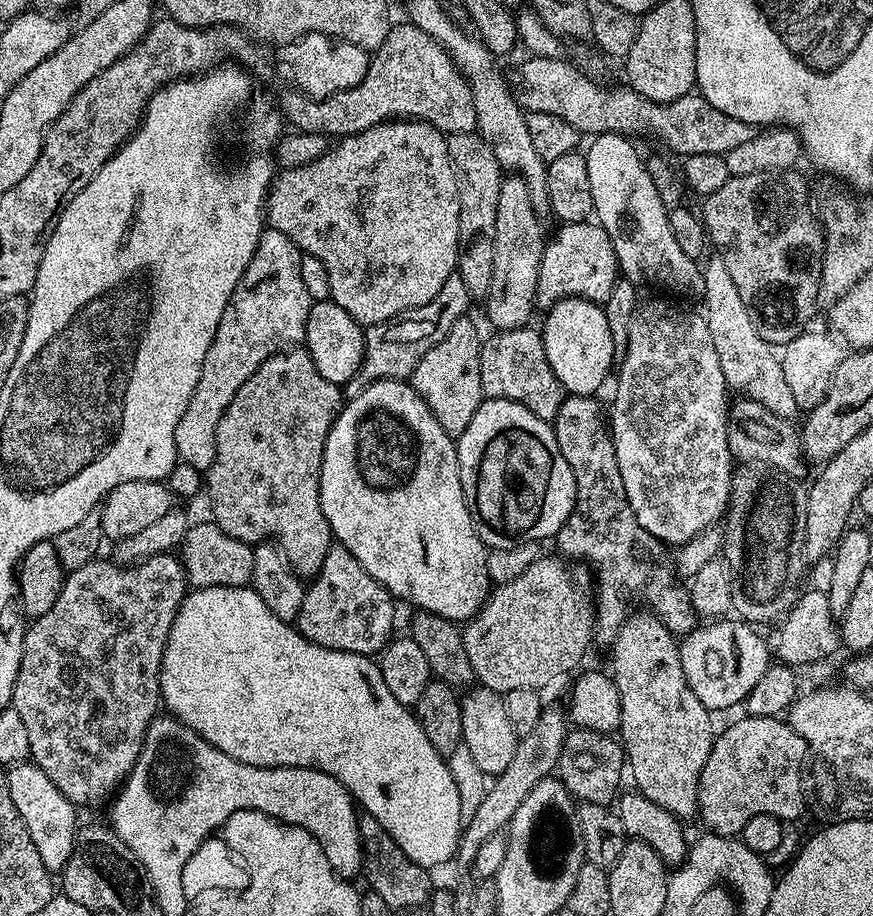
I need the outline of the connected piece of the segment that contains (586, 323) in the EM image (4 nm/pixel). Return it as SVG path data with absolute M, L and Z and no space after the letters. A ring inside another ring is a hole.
M566 297L547 309L542 327L546 362L558 378L565 393L573 396L592 396L604 384L608 371L614 368L612 355L614 342L610 338L610 326L606 326L606 314L601 305L581 297Z

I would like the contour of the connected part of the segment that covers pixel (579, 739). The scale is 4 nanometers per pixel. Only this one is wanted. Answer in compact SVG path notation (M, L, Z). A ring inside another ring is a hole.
M578 727L567 733L558 765L558 779L580 804L611 805L621 791L623 776L625 779L626 757L624 747L615 735Z

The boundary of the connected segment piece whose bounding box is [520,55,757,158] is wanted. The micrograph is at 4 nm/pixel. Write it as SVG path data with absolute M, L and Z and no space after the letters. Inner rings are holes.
M529 55L527 59L520 68L523 107L528 112L554 114L554 118L570 122L576 132L589 132L592 138L607 132L627 137L653 136L670 151L677 152L677 157L683 158L694 154L725 156L757 134L753 125L730 118L730 114L722 114L722 110L710 106L710 102L706 102L706 98L695 91L686 93L682 98L674 98L674 102L655 104L627 86L603 88L598 81L591 80L586 73L567 64L564 58Z

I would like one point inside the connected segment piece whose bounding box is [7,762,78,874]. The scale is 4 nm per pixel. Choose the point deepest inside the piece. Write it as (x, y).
(50, 818)

